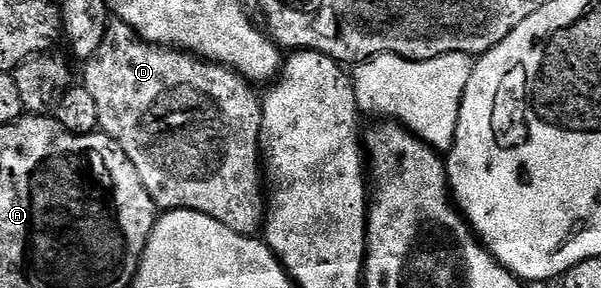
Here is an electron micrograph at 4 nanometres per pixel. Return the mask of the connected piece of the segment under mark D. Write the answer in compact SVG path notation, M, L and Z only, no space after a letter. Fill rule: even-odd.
M114 19L106 27L100 47L96 55L85 62L82 73L81 84L92 95L92 103L96 103L96 115L98 116L98 129L106 136L113 139L118 146L128 155L132 167L136 167L136 175L140 175L140 183L152 195L155 206L159 210L169 211L172 209L187 209L208 215L224 227L236 231L245 237L254 237L264 225L264 181L260 176L260 150L258 140L262 130L262 103L259 94L254 94L251 82L242 77L237 71L224 66L215 65L212 61L203 61L202 58L192 53L184 53L180 49L167 49L164 45L151 45L150 42L142 40L138 33L128 27L124 22Z

